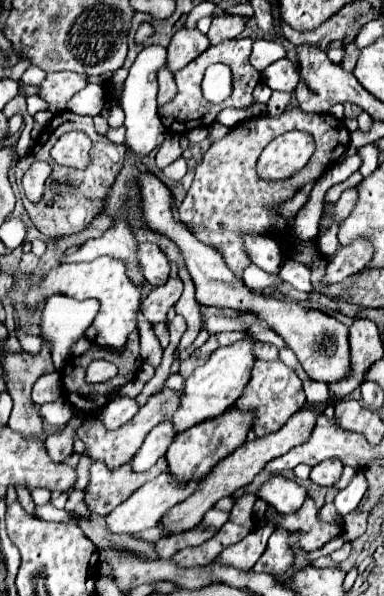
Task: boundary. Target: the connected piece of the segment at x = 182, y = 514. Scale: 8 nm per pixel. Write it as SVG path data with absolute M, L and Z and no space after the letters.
M305 405L299 413L295 413L293 417L289 417L289 421L273 435L269 437L257 437L253 441L245 441L237 451L233 451L229 457L225 457L223 461L219 461L213 471L207 475L207 479L201 481L201 485L195 489L193 495L189 495L187 499L183 499L181 503L177 503L173 509L169 509L163 517L161 517L161 527L165 531L165 535L177 535L183 531L189 531L193 527L197 527L203 519L203 515L221 499L221 497L229 497L233 495L237 489L249 485L253 481L253 477L275 457L287 453L291 447L297 447L301 443L305 443L311 437L311 431L317 423L319 411L313 405Z

